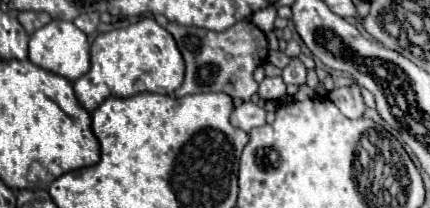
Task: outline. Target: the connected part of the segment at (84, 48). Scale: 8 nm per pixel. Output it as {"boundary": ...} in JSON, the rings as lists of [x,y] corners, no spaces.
{"boundary":[[[52,20],[50,24],[42,26],[30,36],[30,62],[40,66],[42,70],[54,72],[64,76],[66,80],[74,82],[76,78],[84,76],[90,66],[90,44],[82,30],[78,30],[72,22],[66,20]]]}

